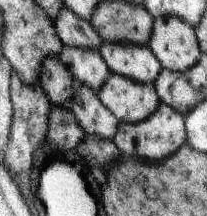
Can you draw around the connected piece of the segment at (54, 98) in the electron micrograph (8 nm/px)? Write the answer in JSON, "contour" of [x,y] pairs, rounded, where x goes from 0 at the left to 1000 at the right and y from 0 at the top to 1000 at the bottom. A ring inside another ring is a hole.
{"contour":[[[285,259],[213,282],[198,356],[184,370],[222,426],[251,491],[338,486],[357,417],[357,366],[338,324],[290,282]]]}

